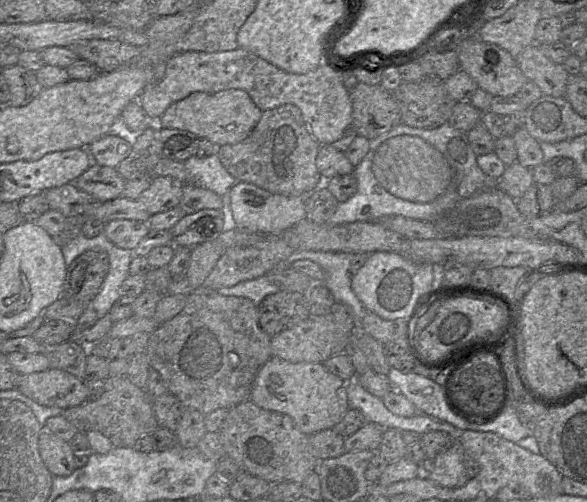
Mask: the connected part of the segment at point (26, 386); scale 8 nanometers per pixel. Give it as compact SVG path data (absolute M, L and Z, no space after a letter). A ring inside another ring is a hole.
M52 368L20 376L17 389L40 405L67 409L88 400L85 381Z

